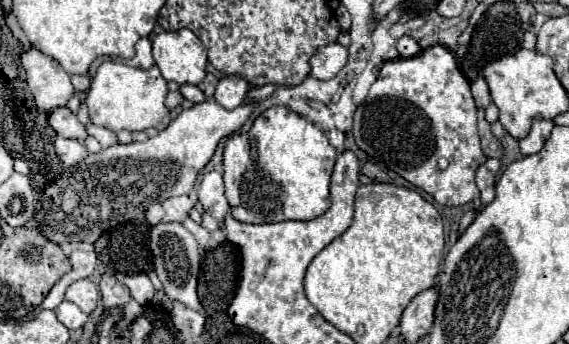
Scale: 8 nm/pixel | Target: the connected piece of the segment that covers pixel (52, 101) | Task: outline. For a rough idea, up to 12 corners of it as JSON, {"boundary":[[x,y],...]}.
{"boundary":[[22,52],[26,82],[44,114],[76,90],[50,56]]}

